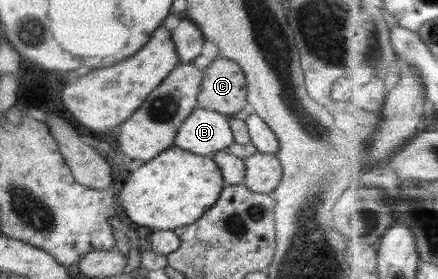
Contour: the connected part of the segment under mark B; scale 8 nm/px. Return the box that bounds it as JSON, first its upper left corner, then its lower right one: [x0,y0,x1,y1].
[174,106,234,157]

